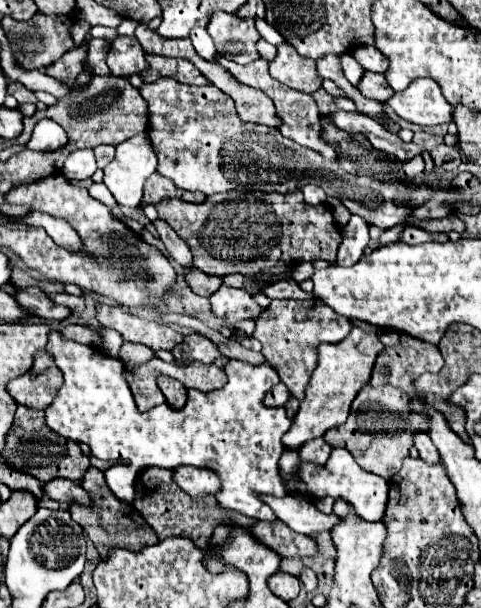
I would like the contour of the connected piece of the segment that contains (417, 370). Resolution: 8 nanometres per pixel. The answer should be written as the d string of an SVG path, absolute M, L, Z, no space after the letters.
M397 331L400 335L400 344L394 347L385 347L384 350L377 356L375 367L373 367L373 377L369 381L369 385L377 387L377 385L393 385L393 387L399 387L403 391L407 391L411 395L411 407L415 407L415 411L423 411L423 401L417 399L417 393L415 393L415 377L419 377L421 373L433 373L433 371L439 371L443 367L443 357L439 353L439 349L435 345L429 345L417 338L407 335L402 331Z

